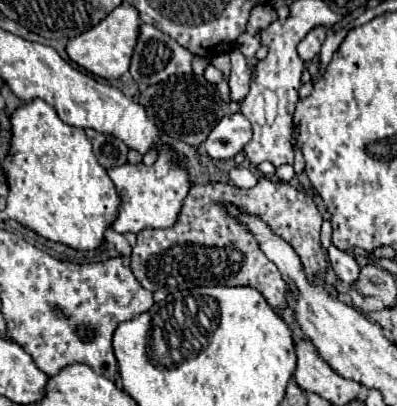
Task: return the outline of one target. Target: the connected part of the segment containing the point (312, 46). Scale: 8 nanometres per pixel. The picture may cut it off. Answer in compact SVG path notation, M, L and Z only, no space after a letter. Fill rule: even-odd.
M323 26L313 28L313 30L299 42L299 46L297 46L299 58L301 58L303 62L311 62L311 60L319 54L323 40L325 40L325 28L323 28Z

